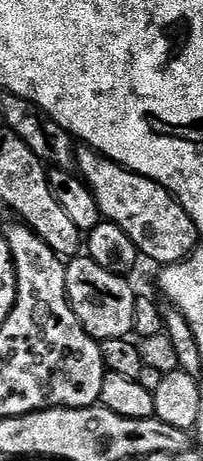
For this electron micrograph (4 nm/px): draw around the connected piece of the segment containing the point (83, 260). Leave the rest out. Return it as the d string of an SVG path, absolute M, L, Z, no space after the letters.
M80 254L66 261L65 290L77 322L97 341L125 340L134 333L134 312L137 292L131 289L131 280L125 276L109 274L97 266L91 257Z

